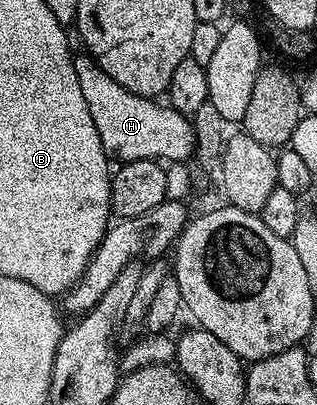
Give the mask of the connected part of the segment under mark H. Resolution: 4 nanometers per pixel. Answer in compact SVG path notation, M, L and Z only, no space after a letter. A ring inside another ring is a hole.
M81 53L75 57L74 70L77 71L77 79L81 92L84 93L85 103L89 106L89 115L97 126L97 133L101 136L102 146L110 158L119 158L120 162L146 161L169 159L171 161L190 160L195 152L195 131L192 120L172 107L163 108L148 97L137 96L121 87L116 80L110 79L101 71L101 67L92 60L90 54Z

